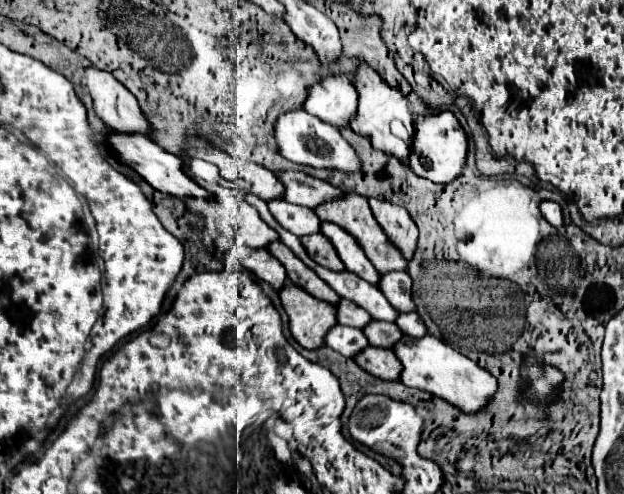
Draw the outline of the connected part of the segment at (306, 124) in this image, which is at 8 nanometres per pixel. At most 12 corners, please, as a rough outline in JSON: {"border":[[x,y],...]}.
{"border":[[295,109],[273,125],[281,157],[359,169],[339,129]]}

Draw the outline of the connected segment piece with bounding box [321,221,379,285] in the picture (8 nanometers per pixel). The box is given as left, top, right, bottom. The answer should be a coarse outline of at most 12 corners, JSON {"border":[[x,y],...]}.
{"border":[[321,221],[321,233],[333,243],[349,271],[373,285],[377,269],[345,229]]}

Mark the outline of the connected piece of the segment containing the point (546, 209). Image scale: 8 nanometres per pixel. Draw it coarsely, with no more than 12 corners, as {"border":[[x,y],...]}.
{"border":[[541,201],[543,217],[551,225],[563,223],[563,213],[555,201]]}

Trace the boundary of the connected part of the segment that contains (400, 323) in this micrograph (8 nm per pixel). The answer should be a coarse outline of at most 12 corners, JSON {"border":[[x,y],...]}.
{"border":[[415,311],[399,313],[395,323],[405,335],[419,339],[427,333]]}

